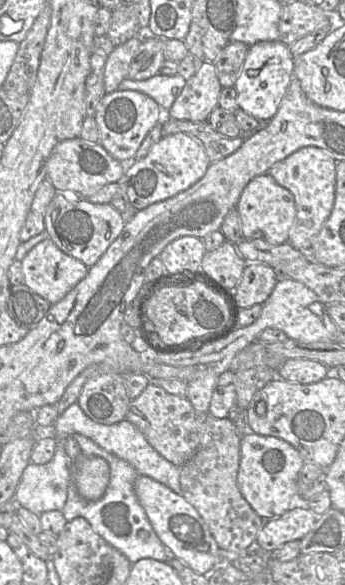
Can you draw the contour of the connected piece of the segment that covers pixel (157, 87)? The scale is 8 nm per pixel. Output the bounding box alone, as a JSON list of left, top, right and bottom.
[118,73,186,110]

